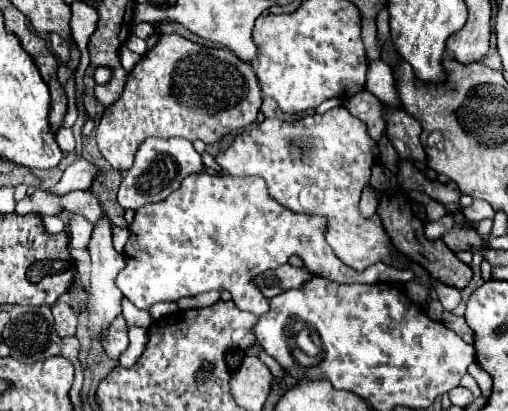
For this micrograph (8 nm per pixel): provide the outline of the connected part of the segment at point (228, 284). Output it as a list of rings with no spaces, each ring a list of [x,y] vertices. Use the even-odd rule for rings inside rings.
[[[190,174],[184,178],[182,186],[172,192],[162,202],[152,202],[142,210],[134,212],[132,224],[128,224],[128,242],[124,246],[126,266],[118,274],[116,282],[124,296],[136,308],[150,308],[156,302],[176,302],[186,296],[196,296],[208,290],[228,290],[238,310],[252,312],[256,316],[266,314],[268,298],[252,284],[252,280],[270,270],[288,262],[292,254],[298,254],[304,260],[304,266],[318,276],[324,276],[342,284],[374,284],[374,282],[410,282],[414,280],[412,270],[398,270],[392,266],[384,266],[382,262],[366,268],[362,274],[354,268],[348,268],[340,258],[332,252],[324,238],[326,218],[316,214],[296,214],[286,206],[280,206],[274,198],[268,196],[266,182],[262,178],[234,178],[230,174]]]

